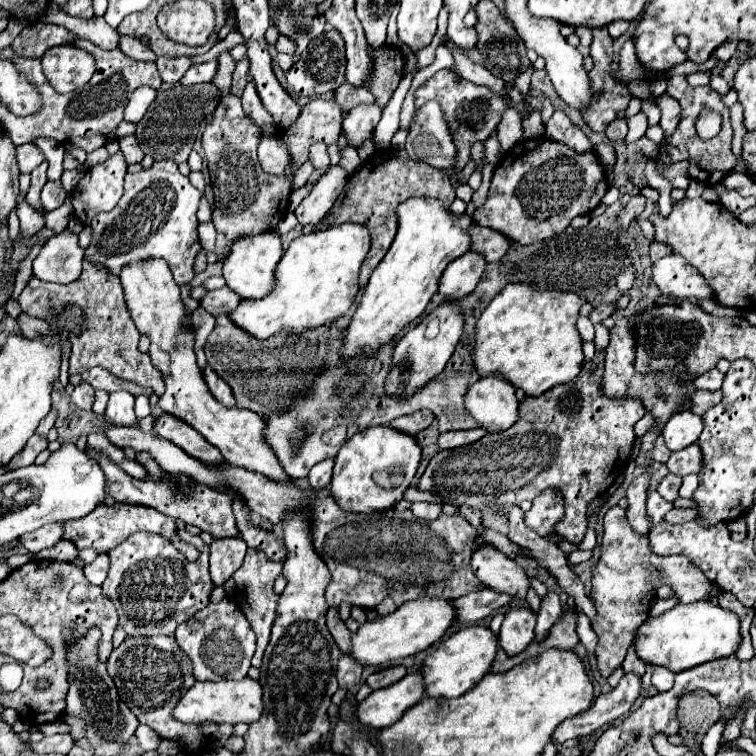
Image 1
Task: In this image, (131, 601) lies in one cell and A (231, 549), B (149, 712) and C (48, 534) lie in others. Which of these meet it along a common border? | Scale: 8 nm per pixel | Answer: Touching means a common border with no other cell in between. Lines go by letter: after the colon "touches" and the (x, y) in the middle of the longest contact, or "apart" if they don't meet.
A: touches (208, 567)
B: touches (150, 636)
C: apart

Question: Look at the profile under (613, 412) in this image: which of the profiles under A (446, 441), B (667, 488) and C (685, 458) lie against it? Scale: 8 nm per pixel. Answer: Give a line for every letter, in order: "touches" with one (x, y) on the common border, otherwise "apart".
A: touches (465, 445)
B: apart
C: apart

